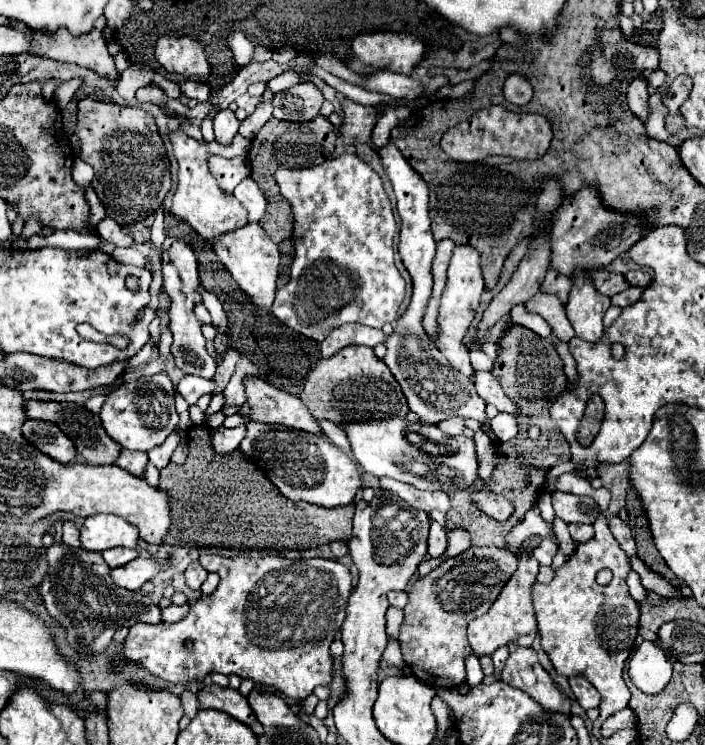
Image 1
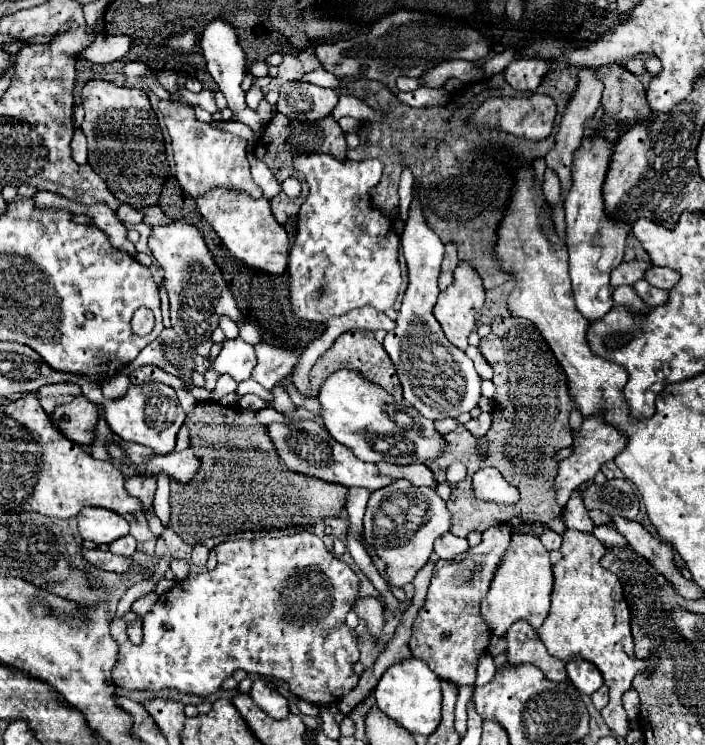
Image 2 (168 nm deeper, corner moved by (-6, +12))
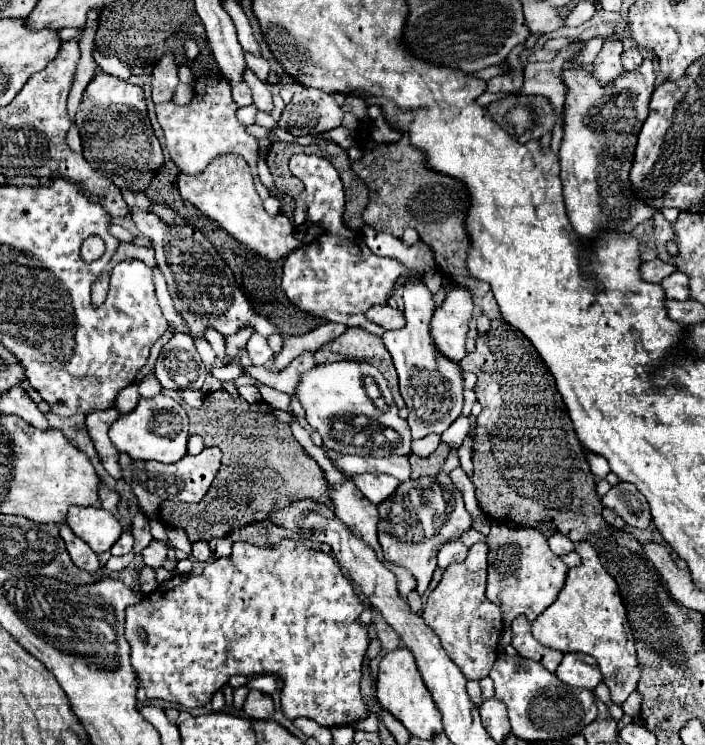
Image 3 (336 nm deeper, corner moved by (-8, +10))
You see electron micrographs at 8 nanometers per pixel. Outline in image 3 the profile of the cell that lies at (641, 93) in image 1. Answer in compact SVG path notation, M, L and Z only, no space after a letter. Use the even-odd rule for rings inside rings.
M629 48L629 50L623 52L621 60L623 60L623 68L625 70L637 70L639 68L639 60L643 60L643 58L639 54L639 48Z

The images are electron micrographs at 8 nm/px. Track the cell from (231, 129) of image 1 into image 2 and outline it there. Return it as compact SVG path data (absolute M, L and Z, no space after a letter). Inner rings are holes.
M213 20L213 22L209 22L209 24L205 26L205 30L203 30L203 34L201 34L201 40L199 40L199 46L201 46L203 56L205 56L205 60L207 60L207 70L209 70L209 74L215 78L215 82L217 82L219 90L223 92L223 96L227 98L227 106L231 108L235 120L247 124L247 126L253 128L255 132L263 132L263 122L261 122L261 118L247 106L247 102L245 102L245 92L241 90L241 82L243 82L247 70L245 70L245 54L243 54L241 46L237 44L237 34L235 34L235 30L233 30L229 24L225 24L223 20Z

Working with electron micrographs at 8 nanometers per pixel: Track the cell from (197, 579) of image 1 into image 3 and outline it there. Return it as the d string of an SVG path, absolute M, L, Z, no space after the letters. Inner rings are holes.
M199 540L193 544L193 550L191 550L191 556L199 562L207 562L209 556L211 556L211 550L209 550L209 542L205 540Z

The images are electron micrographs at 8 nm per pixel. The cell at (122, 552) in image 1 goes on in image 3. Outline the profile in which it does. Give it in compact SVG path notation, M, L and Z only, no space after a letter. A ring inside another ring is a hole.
M123 532L123 534L119 536L119 540L113 544L111 554L113 554L113 556L123 556L123 554L129 554L131 548L133 548L133 534Z

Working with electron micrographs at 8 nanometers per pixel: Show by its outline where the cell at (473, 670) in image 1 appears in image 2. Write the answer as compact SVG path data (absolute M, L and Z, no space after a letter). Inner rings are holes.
M485 652L481 658L479 658L479 664L477 664L477 684L487 684L495 674L495 664L493 664L493 658L489 652Z

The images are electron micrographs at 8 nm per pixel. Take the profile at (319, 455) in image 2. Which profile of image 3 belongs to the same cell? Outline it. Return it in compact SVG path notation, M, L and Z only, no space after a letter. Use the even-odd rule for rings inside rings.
M361 474L361 476L355 476L353 482L363 492L363 496L373 504L381 504L399 486L397 478L393 478L393 476L377 476L377 474Z

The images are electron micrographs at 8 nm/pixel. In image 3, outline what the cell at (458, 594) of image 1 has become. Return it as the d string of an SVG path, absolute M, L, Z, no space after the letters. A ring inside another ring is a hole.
M477 542L469 548L469 556L461 564L451 564L439 586L429 594L421 618L439 636L441 646L467 680L481 680L489 676L493 662L497 660L497 644L503 632L501 610L485 596L487 584L487 544Z

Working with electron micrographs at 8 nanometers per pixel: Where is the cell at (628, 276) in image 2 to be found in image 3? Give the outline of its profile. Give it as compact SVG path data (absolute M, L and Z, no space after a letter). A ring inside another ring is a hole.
M659 258L641 264L641 278L645 278L647 282L661 282L663 278L671 276L673 272L677 272L677 266L673 266L669 262L661 262Z

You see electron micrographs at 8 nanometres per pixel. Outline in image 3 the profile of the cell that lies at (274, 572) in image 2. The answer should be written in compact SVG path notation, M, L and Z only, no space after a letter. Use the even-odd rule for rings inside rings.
M281 540L273 548L233 542L229 558L209 562L199 576L175 576L159 584L143 602L127 608L125 632L131 644L131 664L139 674L137 698L141 702L161 698L181 708L199 708L233 674L269 674L285 682L285 706L281 710L289 720L305 716L325 728L351 726L369 716L359 690L365 642L369 642L367 628L359 622L363 608L351 582L329 554L311 550L295 540ZM139 630L147 632L145 642Z

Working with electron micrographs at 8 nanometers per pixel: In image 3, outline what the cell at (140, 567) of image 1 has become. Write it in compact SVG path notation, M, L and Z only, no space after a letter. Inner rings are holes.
M61 524L59 526L59 534L65 542L65 548L73 560L75 566L79 566L81 570L87 570L87 572L97 572L97 570L103 570L103 566L99 564L99 558L93 550L89 550L89 546L85 546L85 542L81 542L81 538L77 538L67 524Z

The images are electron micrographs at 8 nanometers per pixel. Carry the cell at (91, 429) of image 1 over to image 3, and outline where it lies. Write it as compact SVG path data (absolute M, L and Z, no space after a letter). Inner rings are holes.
M203 448L197 456L187 454L181 458L181 462L175 464L161 464L161 462L137 462L129 456L121 454L119 458L123 480L131 486L133 494L139 500L141 510L147 516L157 516L159 504L163 500L175 500L175 502L201 502L205 492L209 490L217 470L221 468L221 450L219 448Z

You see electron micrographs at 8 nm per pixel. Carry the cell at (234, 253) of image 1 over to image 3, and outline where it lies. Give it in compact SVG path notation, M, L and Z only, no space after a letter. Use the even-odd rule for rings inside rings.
M223 154L221 158L213 158L213 162L201 174L195 176L179 172L177 188L185 200L189 200L209 218L217 220L235 240L245 244L257 256L267 260L281 260L297 248L291 220L285 214L269 216L265 212L263 200L255 192L251 170L241 156Z

